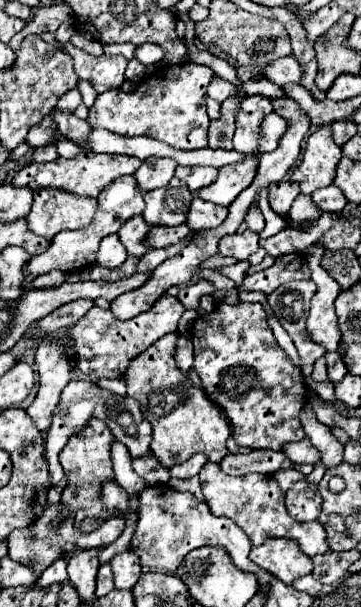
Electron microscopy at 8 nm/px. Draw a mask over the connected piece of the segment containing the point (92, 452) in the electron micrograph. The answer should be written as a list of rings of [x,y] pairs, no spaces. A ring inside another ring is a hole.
[[[92,418],[92,422],[88,422],[88,426],[80,430],[80,434],[74,434],[72,438],[68,438],[68,444],[60,452],[60,464],[68,480],[66,488],[62,490],[60,504],[70,508],[76,528],[80,528],[80,522],[84,518],[108,518],[110,516],[110,512],[102,506],[98,496],[100,496],[100,484],[106,478],[112,478],[112,462],[110,462],[112,440],[114,436],[108,430],[108,426],[104,426],[100,418]]]

